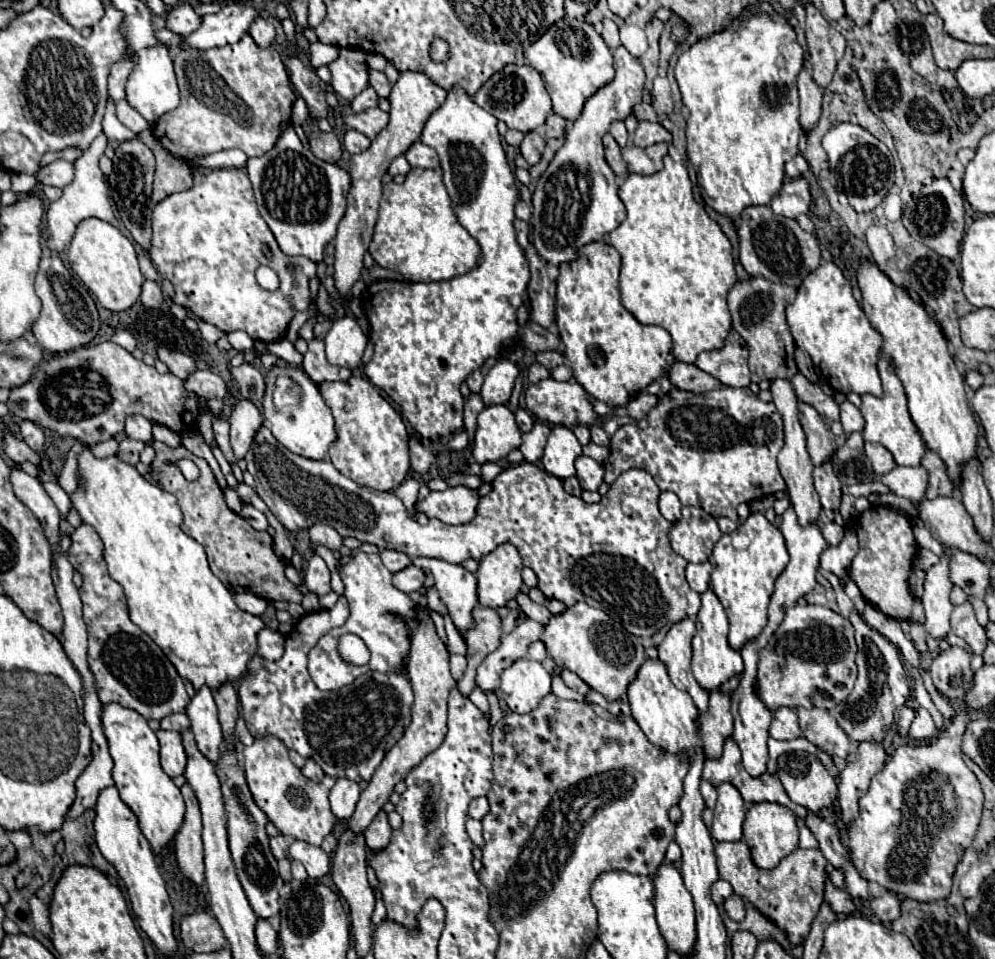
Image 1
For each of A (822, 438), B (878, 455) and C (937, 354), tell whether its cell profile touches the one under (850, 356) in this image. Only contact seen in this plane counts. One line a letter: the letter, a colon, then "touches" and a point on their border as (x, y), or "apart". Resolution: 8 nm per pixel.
A: apart
B: apart
C: touches (873, 327)

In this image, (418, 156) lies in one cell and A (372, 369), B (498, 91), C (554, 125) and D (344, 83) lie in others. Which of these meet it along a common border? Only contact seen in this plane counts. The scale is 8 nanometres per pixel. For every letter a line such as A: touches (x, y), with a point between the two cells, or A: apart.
A: touches (432, 148)
B: apart
C: apart
D: apart

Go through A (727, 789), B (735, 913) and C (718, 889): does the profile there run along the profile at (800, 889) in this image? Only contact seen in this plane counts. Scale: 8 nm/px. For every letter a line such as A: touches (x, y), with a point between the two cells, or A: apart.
A: touches (728, 841)
B: touches (740, 896)
C: touches (729, 883)

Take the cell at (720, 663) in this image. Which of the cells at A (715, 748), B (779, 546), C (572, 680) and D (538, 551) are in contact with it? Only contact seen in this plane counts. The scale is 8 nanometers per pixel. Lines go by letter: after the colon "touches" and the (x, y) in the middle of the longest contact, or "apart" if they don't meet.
A: touches (725, 682)
B: touches (726, 616)
C: apart
D: touches (699, 607)

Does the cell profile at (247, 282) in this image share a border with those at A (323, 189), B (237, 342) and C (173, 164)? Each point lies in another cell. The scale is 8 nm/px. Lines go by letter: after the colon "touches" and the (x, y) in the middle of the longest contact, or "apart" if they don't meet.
A: touches (269, 227)
B: touches (243, 331)
C: touches (175, 192)

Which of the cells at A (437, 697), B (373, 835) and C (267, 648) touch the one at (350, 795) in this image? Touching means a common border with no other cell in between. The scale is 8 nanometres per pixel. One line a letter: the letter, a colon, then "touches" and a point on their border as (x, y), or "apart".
A: touches (355, 806)
B: apart
C: apart

